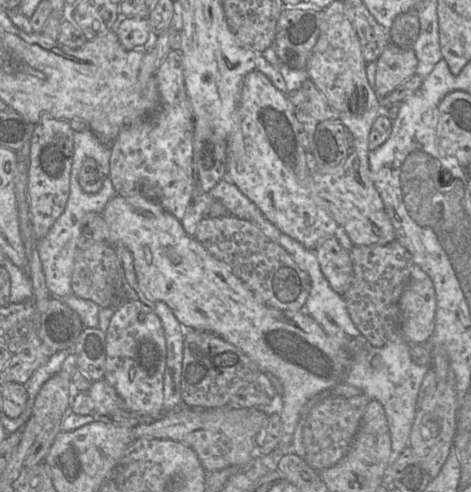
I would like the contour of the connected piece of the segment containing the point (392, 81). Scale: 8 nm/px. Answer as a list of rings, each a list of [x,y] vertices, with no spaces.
[[[389,43],[376,61],[375,93],[384,98],[416,74],[418,60],[413,49]]]

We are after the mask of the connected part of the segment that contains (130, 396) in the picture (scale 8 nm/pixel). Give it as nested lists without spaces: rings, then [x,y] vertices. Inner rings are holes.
[[[126,301],[116,308],[106,331],[104,380],[115,388],[125,409],[152,418],[163,415],[166,359],[164,329],[156,313],[139,301]]]

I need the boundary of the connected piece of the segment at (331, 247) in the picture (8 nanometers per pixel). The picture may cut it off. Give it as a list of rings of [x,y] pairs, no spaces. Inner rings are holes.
[[[333,236],[315,249],[320,269],[331,288],[343,295],[352,281],[353,267],[349,251],[341,247]]]

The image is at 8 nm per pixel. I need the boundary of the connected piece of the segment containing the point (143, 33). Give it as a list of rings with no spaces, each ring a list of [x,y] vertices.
[[[127,17],[115,27],[119,42],[126,50],[148,49],[152,39],[152,31],[148,18]]]

